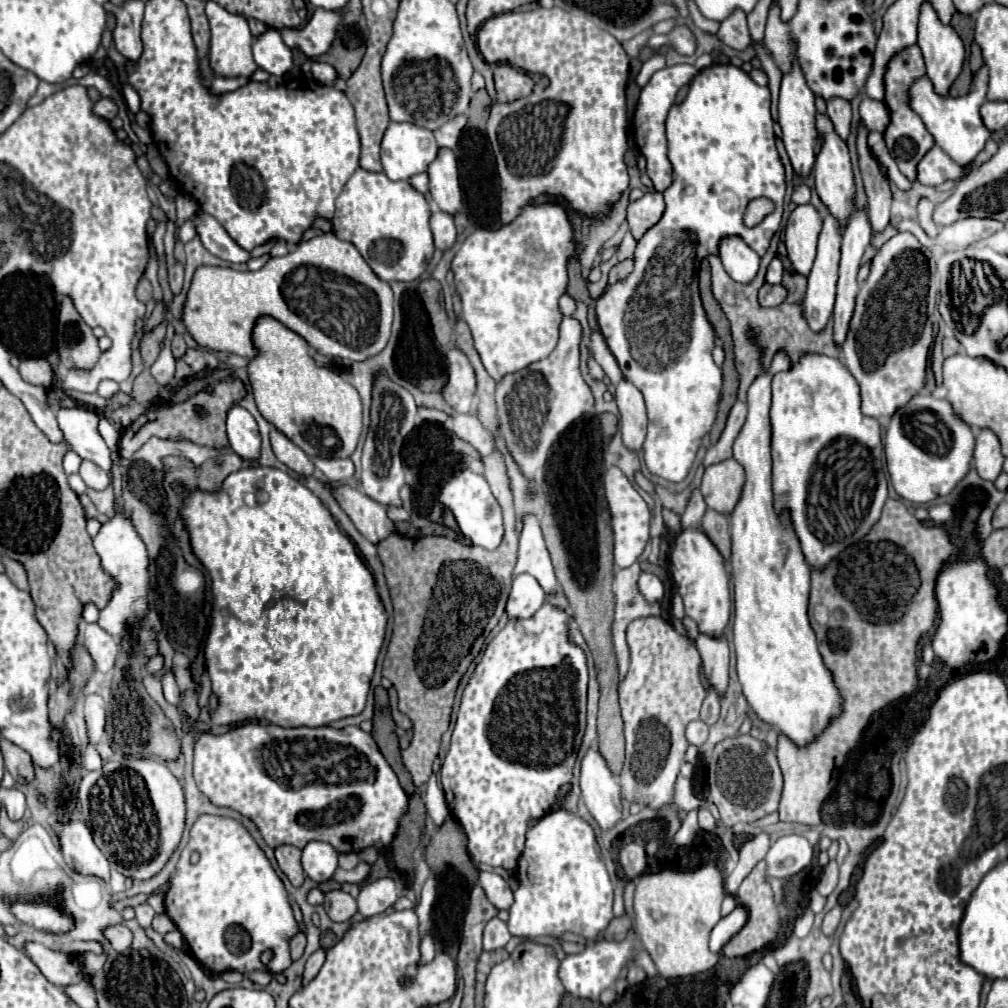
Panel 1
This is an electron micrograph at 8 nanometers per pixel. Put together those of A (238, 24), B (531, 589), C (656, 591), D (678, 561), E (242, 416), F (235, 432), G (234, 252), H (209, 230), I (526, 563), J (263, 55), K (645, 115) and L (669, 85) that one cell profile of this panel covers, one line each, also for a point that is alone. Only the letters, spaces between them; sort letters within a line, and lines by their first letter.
A
B
C
D
E F
G H
I
J
K L

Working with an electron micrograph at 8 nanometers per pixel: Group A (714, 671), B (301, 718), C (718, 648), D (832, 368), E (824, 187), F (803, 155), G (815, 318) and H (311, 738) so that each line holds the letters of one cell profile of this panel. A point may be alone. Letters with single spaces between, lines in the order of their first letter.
A C
B
D
E
F
G
H

